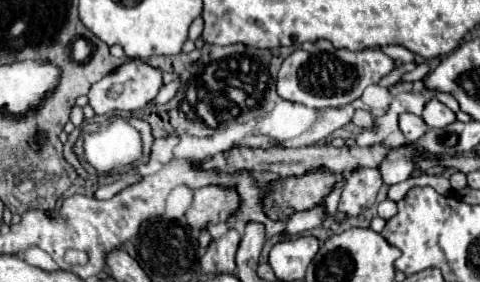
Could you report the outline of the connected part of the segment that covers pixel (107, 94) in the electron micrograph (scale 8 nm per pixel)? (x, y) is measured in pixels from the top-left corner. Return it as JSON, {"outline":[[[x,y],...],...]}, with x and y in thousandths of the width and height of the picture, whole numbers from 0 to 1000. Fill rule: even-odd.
{"outline":[[[273,209],[256,230],[248,230],[235,259],[219,266],[210,287],[194,294],[185,316],[185,372],[194,379],[194,394],[202,408],[219,408],[231,394],[281,394],[302,379],[306,365],[315,365],[331,316],[340,309],[340,252],[327,238],[306,230],[294,209]]]}

